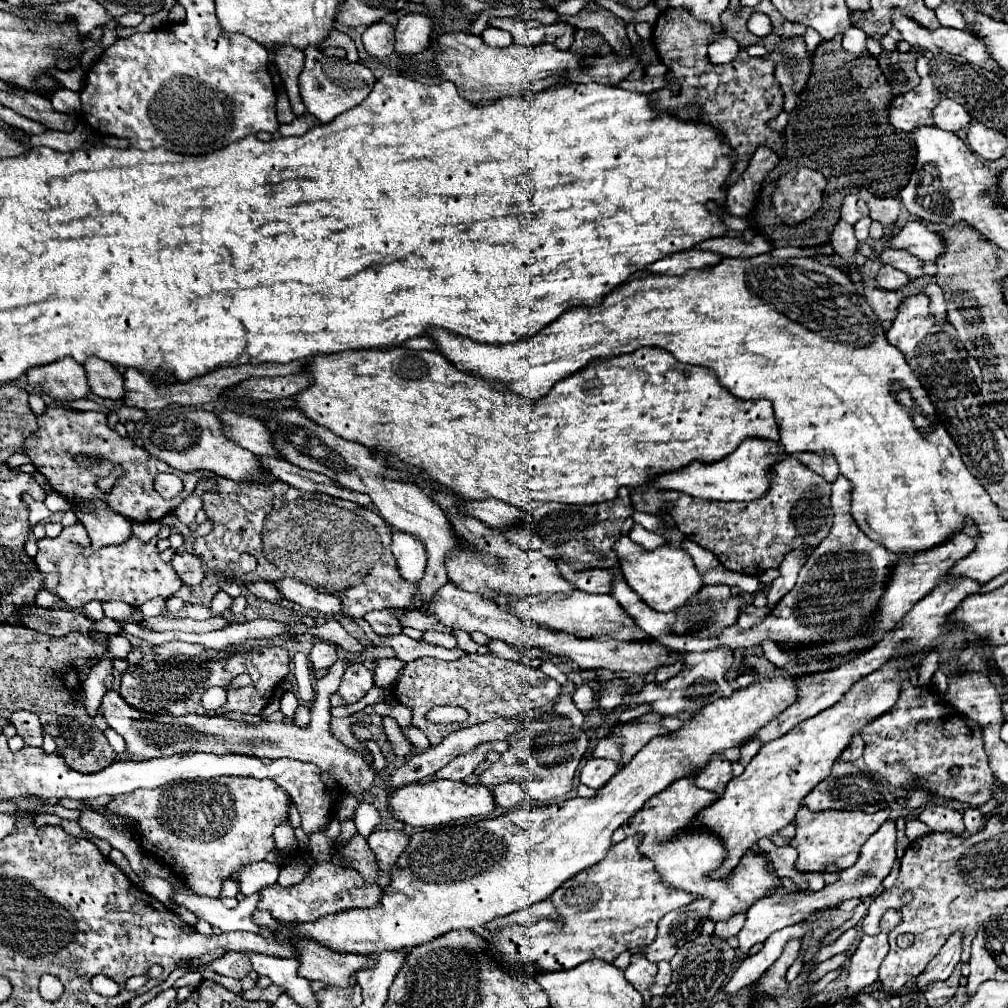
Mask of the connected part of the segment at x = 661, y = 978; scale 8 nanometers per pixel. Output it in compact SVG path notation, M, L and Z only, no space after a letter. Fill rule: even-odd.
M658 963L658 973L654 977L654 983L650 985L650 993L652 995L660 995L666 991L668 987L668 981L670 981L670 975L672 975L672 969L670 969L670 963Z

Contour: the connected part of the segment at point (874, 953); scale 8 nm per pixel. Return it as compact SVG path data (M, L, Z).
M880 933L876 937L864 935L856 953L848 957L848 987L850 993L860 991L878 981L878 967L888 955L888 937Z

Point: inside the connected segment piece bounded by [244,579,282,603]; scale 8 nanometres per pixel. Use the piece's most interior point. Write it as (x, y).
(262, 589)

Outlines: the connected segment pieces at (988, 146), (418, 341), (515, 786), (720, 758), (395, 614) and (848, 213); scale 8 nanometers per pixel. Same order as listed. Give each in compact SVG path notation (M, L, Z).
M972 121L968 131L970 149L986 161L996 161L1006 153L1006 137L1000 131L988 129L982 123Z
M426 335L416 337L416 339L408 339L408 341L402 343L402 347L408 347L408 349L436 349L434 341L430 337L426 337Z
M510 781L510 783L500 783L492 787L492 795L496 805L504 809L514 809L514 807L520 807L528 799L528 789L516 781Z
M714 755L708 761L708 765L696 775L696 785L714 793L722 793L730 779L732 779L732 763L724 755Z
M384 609L384 611L372 611L364 619L370 623L372 631L380 637L390 637L402 633L400 615L404 615L404 609Z
M844 199L842 203L842 219L854 225L858 219L868 215L868 205L864 199Z

